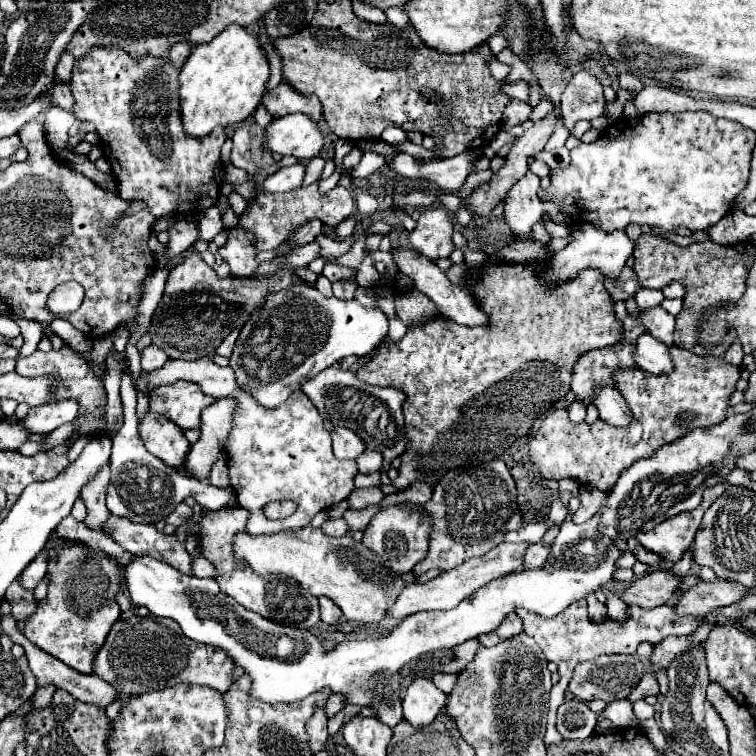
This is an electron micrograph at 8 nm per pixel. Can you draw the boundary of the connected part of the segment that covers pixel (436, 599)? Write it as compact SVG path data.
M500 543L494 549L490 549L482 557L472 557L464 561L462 565L442 573L440 577L426 581L426 583L414 583L406 585L404 591L398 595L396 605L390 607L390 617L392 619L404 619L412 613L418 611L430 611L430 609L454 609L462 599L466 599L474 589L490 583L492 579L498 579L502 575L508 575L512 571L520 571L524 565L524 555L530 543Z

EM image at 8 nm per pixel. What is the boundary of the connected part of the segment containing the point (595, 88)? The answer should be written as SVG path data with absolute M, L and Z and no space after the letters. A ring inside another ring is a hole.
M586 71L576 73L562 95L562 123L568 131L572 131L580 120L592 120L606 115L608 101L602 93L602 85Z

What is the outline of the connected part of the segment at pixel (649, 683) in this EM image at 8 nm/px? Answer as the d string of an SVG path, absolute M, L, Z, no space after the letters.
M646 673L642 679L640 679L640 683L636 685L636 689L628 695L628 701L630 703L634 703L634 701L638 701L638 699L644 699L646 695L660 695L660 687L658 687L658 681L656 681L656 677L652 675L652 673Z

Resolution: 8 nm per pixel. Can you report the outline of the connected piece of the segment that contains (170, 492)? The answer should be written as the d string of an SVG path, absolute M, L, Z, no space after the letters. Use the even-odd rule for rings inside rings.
M124 359L124 361L126 363L122 367L122 387L120 387L122 405L124 405L124 425L112 437L112 457L110 457L112 475L110 475L108 491L106 491L106 505L108 505L110 513L128 517L134 523L158 523L160 519L166 519L166 515L172 513L174 507L180 501L184 501L186 497L194 497L198 501L198 505L208 511L218 511L218 509L226 507L234 497L234 491L230 487L222 489L222 487L214 487L214 485L206 485L196 479L190 479L190 477L178 473L176 469L162 465L162 461L158 461L158 457L150 455L144 449L142 439L138 437L136 389L130 379L128 359Z

